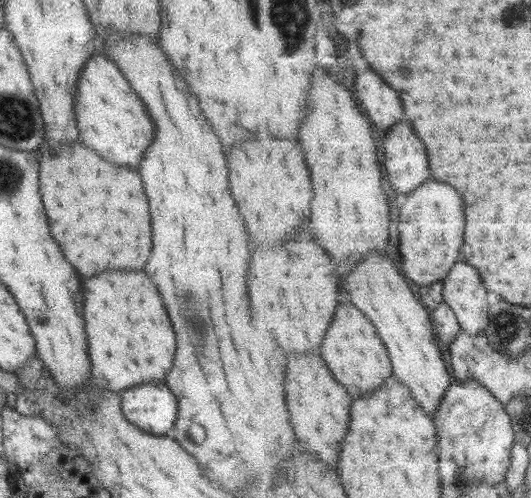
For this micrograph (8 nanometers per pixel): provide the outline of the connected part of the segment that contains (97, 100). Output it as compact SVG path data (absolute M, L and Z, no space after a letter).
M96 52L84 62L75 85L73 113L78 140L108 162L130 168L139 166L142 153L154 138L154 125L119 68Z

